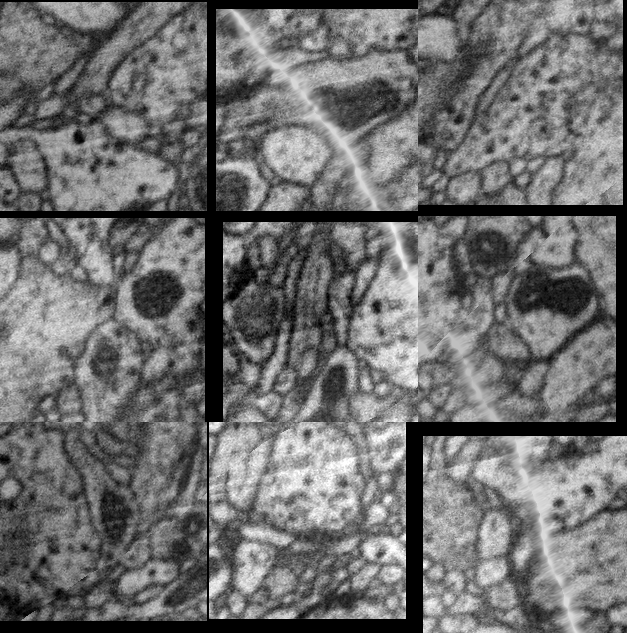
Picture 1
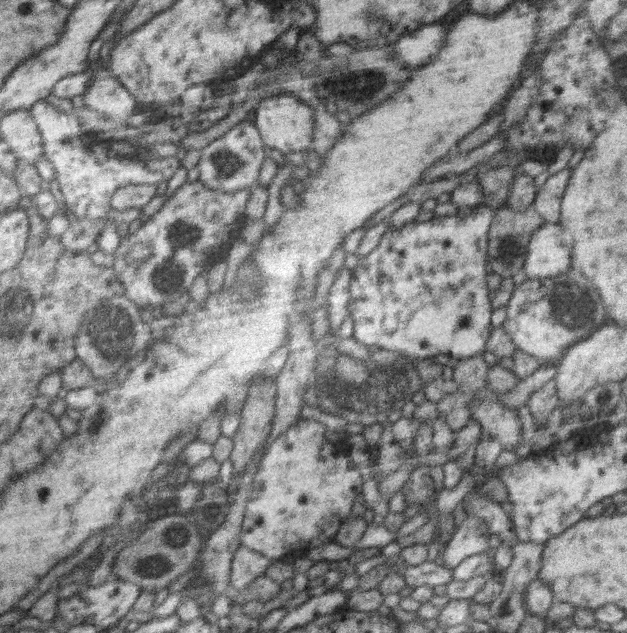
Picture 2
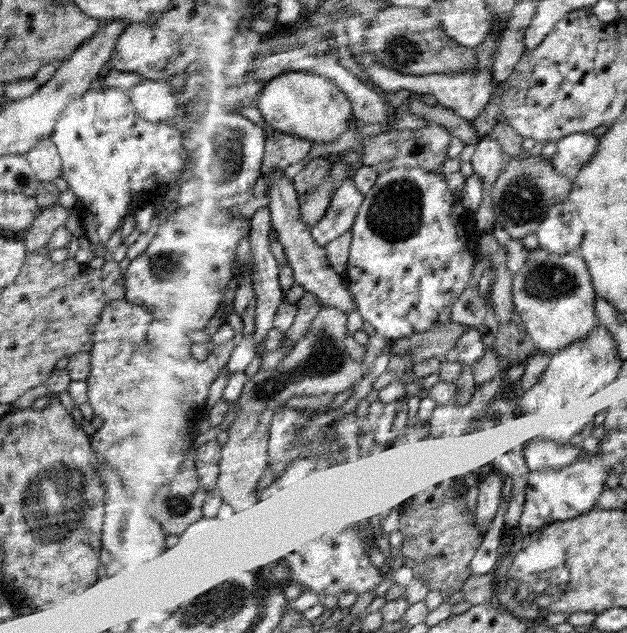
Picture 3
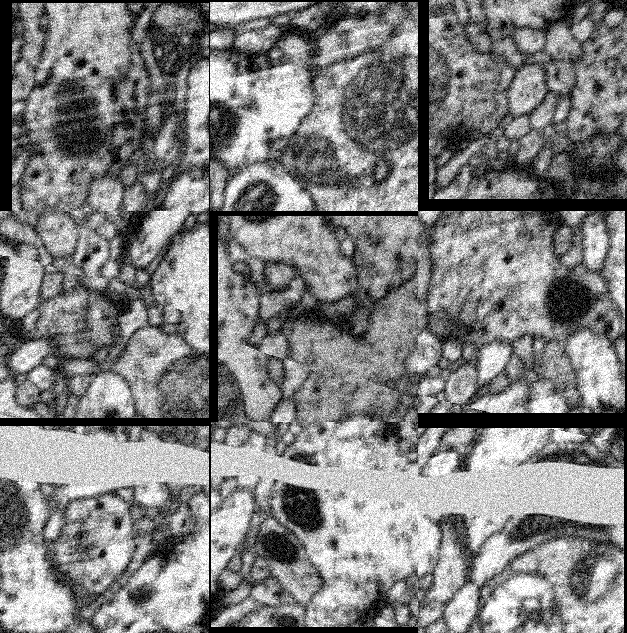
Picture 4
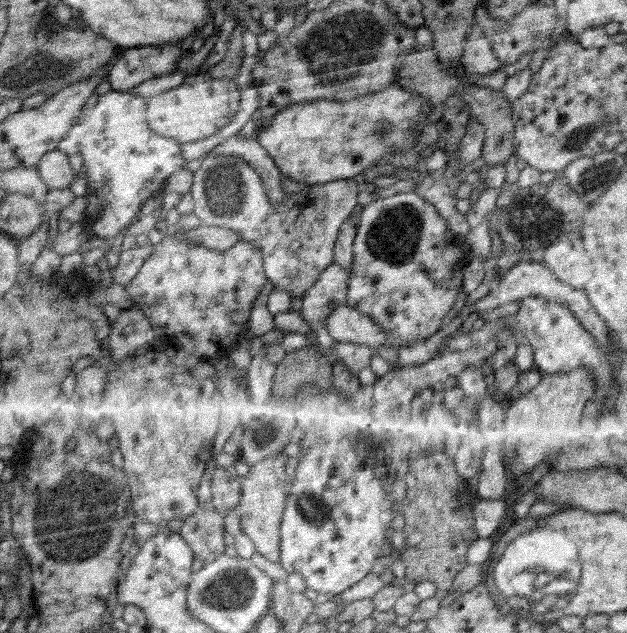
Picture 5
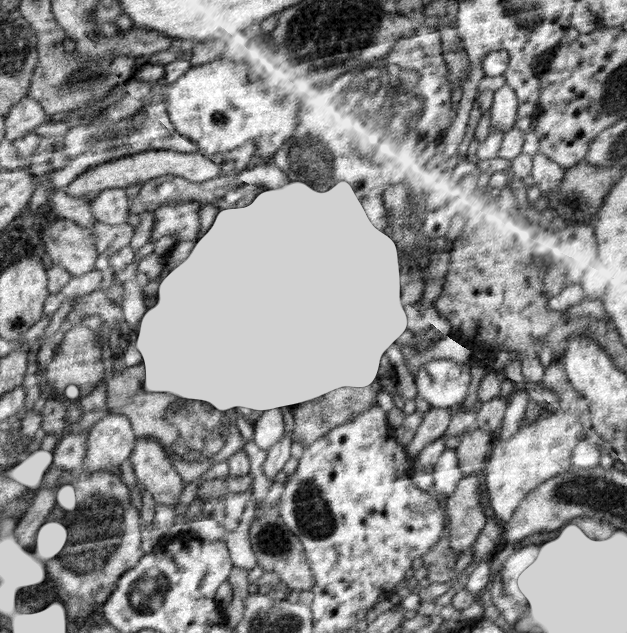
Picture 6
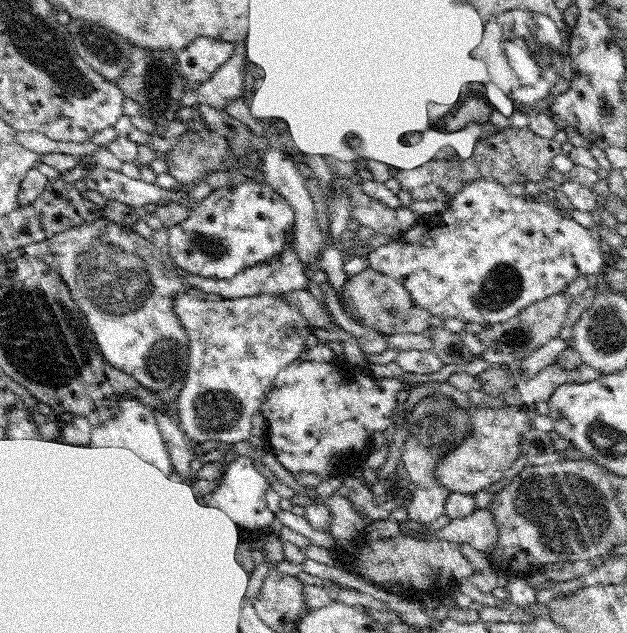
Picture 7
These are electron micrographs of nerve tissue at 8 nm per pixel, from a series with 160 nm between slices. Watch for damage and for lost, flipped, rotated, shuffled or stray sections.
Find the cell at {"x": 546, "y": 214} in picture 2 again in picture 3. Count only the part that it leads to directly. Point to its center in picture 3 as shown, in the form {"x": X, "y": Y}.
{"x": 573, "y": 152}

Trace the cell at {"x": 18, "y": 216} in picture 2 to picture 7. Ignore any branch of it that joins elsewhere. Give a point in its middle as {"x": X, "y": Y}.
{"x": 343, "y": 630}

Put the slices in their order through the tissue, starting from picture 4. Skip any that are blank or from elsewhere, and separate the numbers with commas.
4, 6, 7, 5, 3, 1, 2

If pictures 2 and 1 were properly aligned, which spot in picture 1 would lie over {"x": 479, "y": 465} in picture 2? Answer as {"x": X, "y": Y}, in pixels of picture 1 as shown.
{"x": 499, "y": 477}

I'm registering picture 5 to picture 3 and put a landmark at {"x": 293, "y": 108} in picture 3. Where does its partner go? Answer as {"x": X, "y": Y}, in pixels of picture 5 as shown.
{"x": 291, "y": 137}

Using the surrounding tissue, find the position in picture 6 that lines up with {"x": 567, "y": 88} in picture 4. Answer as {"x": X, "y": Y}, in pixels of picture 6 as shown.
{"x": 550, "y": 103}

